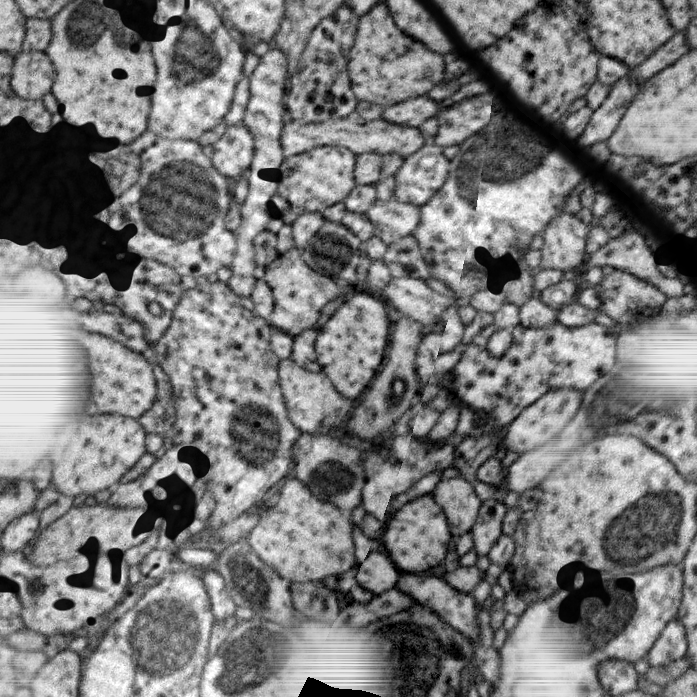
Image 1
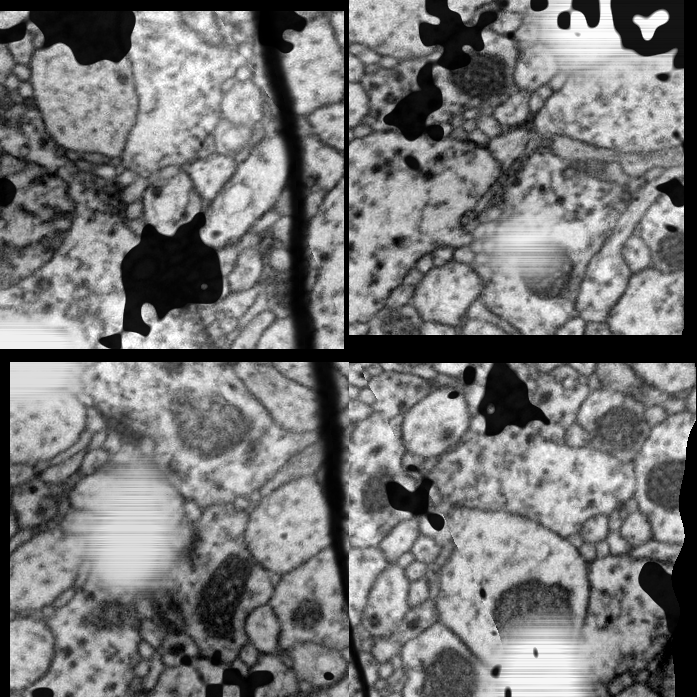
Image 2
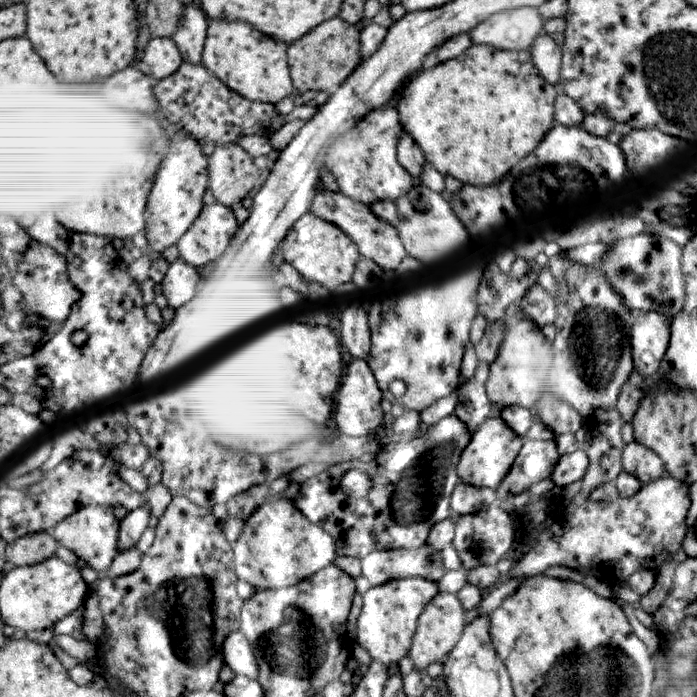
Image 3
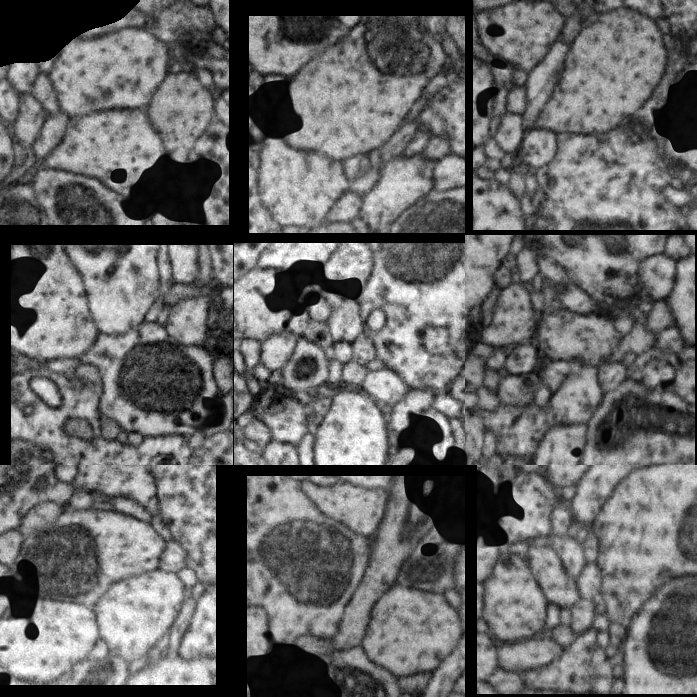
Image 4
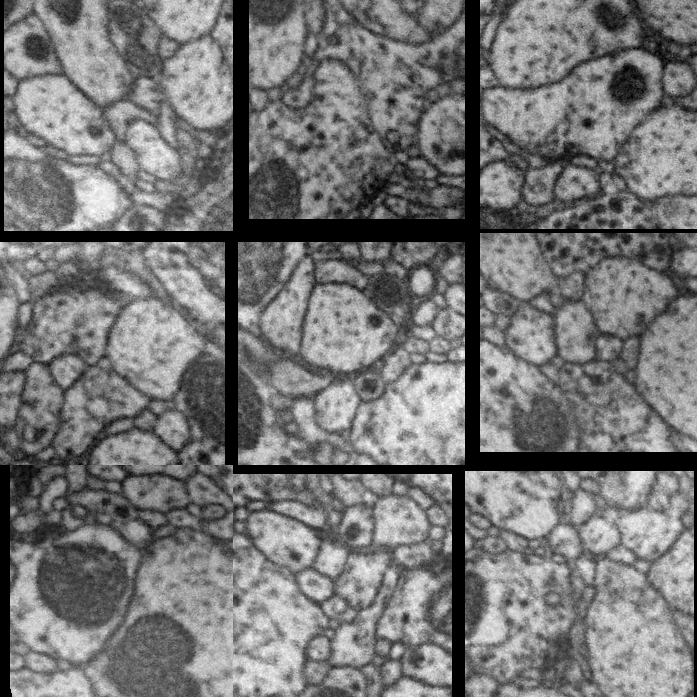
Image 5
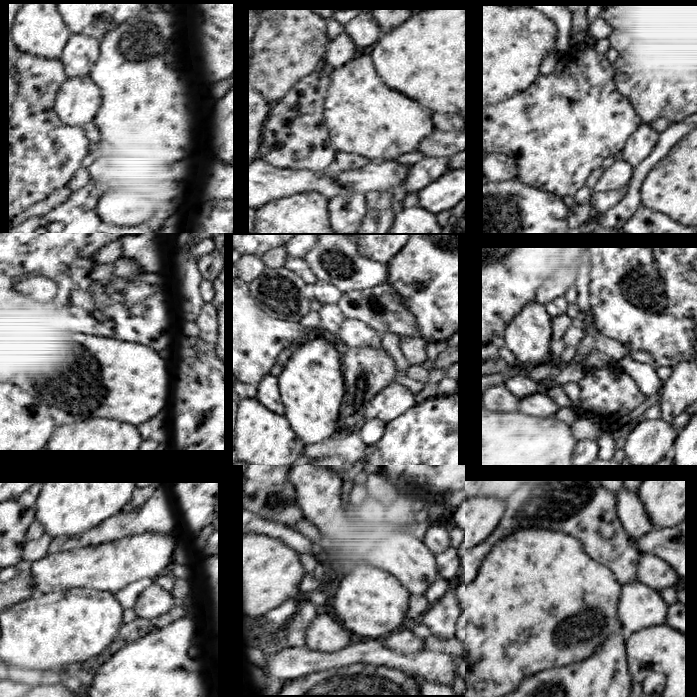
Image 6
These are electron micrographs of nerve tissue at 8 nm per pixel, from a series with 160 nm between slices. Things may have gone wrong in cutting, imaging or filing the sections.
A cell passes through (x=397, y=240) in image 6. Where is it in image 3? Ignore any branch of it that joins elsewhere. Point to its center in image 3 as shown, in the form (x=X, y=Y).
(x=381, y=242)

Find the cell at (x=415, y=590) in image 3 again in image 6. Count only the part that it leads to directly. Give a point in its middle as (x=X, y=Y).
(x=372, y=601)

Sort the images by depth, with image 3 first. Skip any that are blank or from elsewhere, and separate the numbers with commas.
3, 2, 5, 4, 1, 6

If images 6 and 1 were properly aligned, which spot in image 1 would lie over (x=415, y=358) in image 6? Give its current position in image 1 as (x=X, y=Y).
(x=469, y=279)

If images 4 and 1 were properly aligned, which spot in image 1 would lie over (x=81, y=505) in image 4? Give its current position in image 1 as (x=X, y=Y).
(x=81, y=325)

